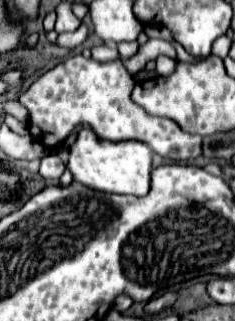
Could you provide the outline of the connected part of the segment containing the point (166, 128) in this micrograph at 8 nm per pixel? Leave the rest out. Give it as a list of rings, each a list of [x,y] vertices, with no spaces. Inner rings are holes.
[[[73,56],[37,78],[29,90],[19,96],[19,102],[29,110],[31,136],[51,150],[63,144],[77,126],[87,124],[101,138],[139,140],[153,152],[177,162],[201,156],[199,136],[189,136],[173,120],[145,114],[143,108],[137,108],[131,102],[129,96],[134,86],[135,81],[121,60],[97,62],[93,58]]]

